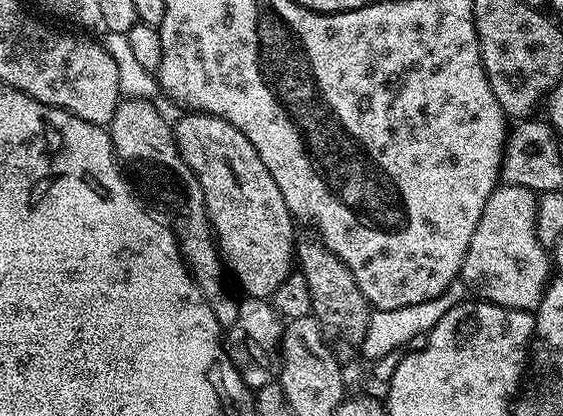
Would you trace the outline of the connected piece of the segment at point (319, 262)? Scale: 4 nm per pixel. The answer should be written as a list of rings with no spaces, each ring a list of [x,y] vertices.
[[[301,232],[297,236],[295,260],[298,262],[299,272],[306,275],[306,283],[310,283],[310,299],[316,320],[328,331],[340,329],[351,321],[367,322],[370,306],[350,267],[346,267],[346,263],[342,263],[338,255],[331,253],[319,236],[308,233]]]

